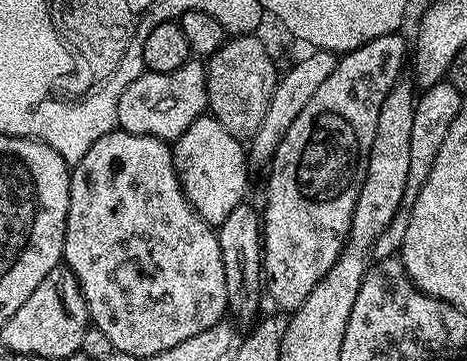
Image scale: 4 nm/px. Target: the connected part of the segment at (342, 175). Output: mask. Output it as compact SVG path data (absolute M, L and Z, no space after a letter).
M392 32L383 38L375 38L354 52L346 52L331 70L327 82L315 90L315 98L303 106L303 114L291 122L291 130L279 142L279 150L273 156L269 172L269 189L265 192L263 207L263 276L267 281L267 296L281 308L296 310L315 290L315 286L335 266L345 249L349 237L351 218L363 178L368 169L368 156L374 141L379 119L377 104L383 100L402 75L401 67L407 64L407 48L401 34Z

